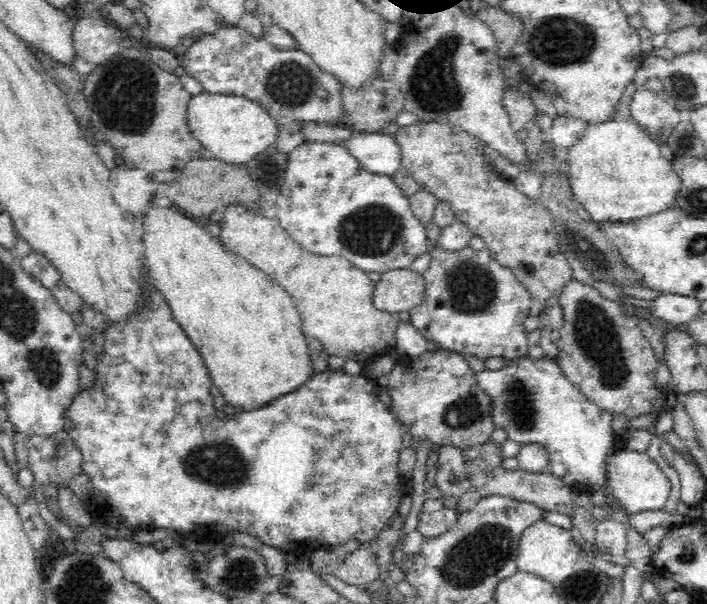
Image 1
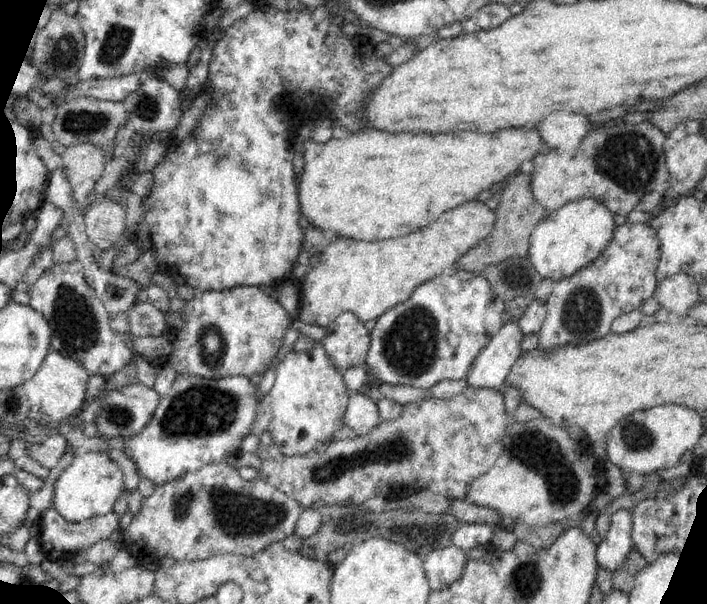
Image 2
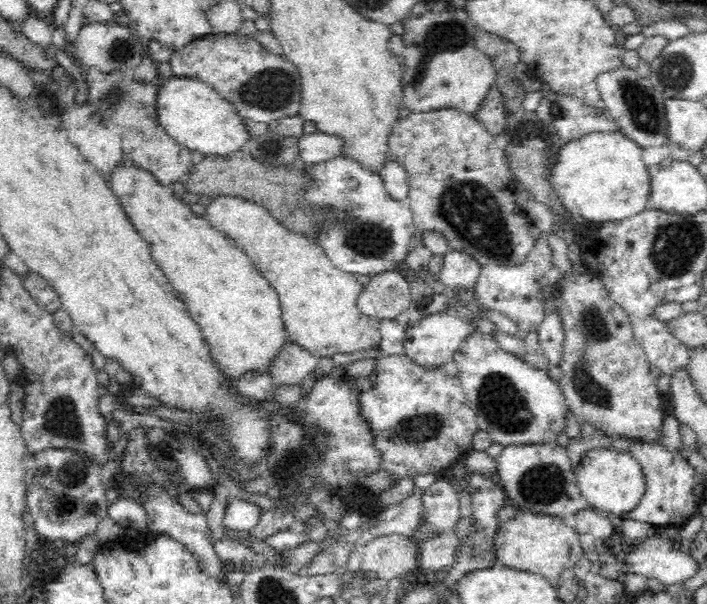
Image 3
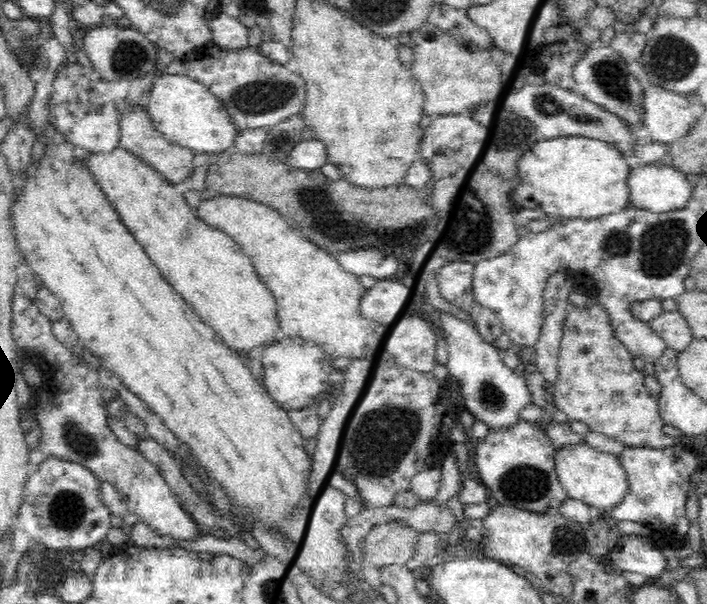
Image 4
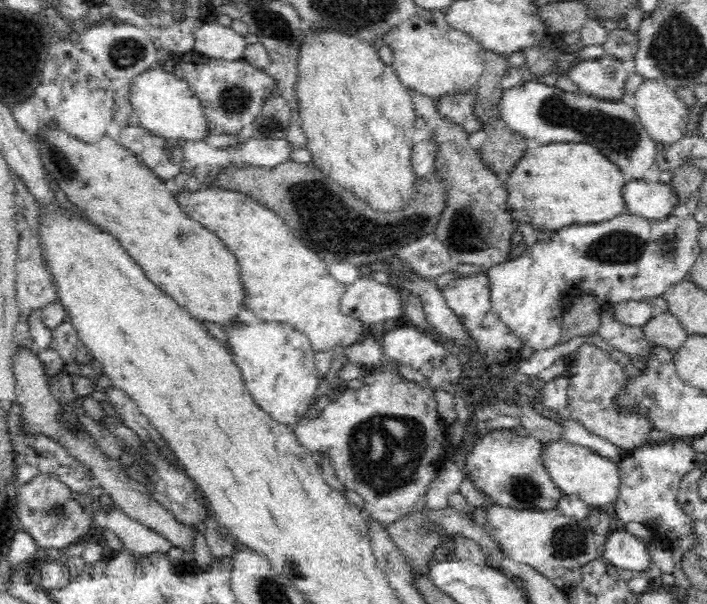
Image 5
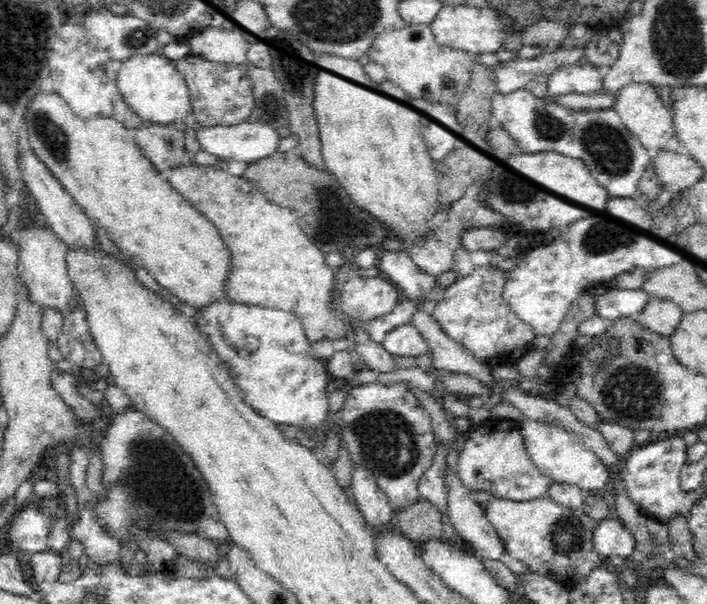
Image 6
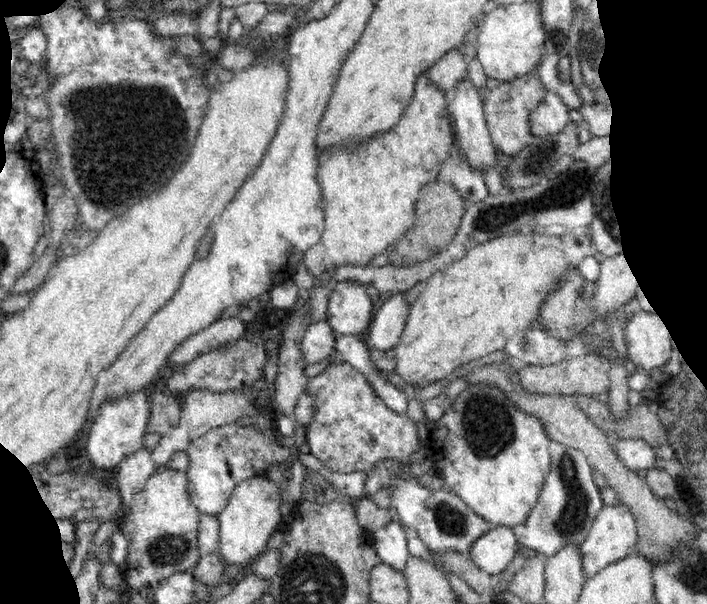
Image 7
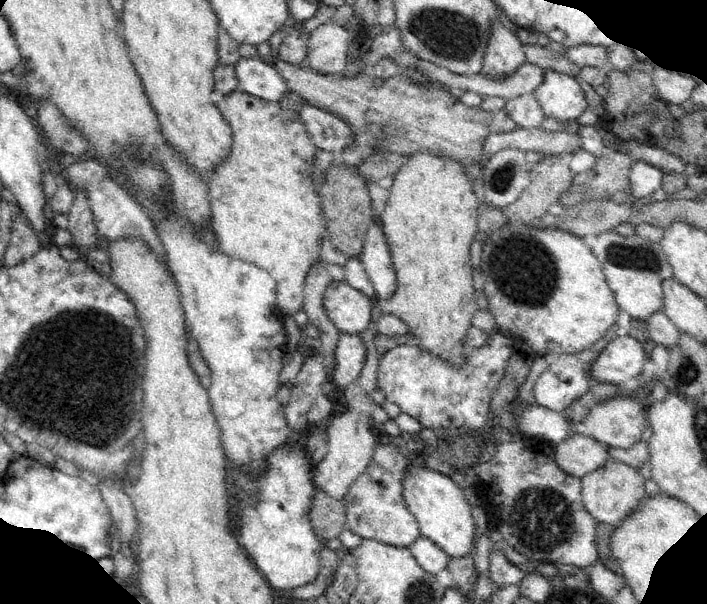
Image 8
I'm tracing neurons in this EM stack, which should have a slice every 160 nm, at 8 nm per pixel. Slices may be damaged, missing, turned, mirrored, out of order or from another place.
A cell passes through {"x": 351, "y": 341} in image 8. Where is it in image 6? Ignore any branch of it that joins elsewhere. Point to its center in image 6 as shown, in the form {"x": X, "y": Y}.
{"x": 406, "y": 341}

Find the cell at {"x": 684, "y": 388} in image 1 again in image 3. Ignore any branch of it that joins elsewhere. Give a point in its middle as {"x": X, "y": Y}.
{"x": 655, "y": 258}

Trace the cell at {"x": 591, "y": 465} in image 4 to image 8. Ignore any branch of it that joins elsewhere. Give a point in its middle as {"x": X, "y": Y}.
{"x": 434, "y": 499}

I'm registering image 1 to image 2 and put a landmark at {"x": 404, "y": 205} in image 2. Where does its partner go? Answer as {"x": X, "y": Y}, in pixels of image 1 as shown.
{"x": 245, "y": 290}

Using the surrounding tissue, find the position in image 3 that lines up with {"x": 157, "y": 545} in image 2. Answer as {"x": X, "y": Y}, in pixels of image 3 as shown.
{"x": 652, "y": 396}

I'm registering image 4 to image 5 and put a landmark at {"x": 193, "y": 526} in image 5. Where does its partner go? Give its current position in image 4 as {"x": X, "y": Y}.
{"x": 201, "y": 529}

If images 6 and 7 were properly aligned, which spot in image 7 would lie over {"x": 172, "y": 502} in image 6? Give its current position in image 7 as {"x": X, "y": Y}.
{"x": 117, "y": 165}

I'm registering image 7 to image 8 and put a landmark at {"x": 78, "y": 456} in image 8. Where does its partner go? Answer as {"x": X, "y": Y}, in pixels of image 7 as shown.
{"x": 57, "y": 194}

